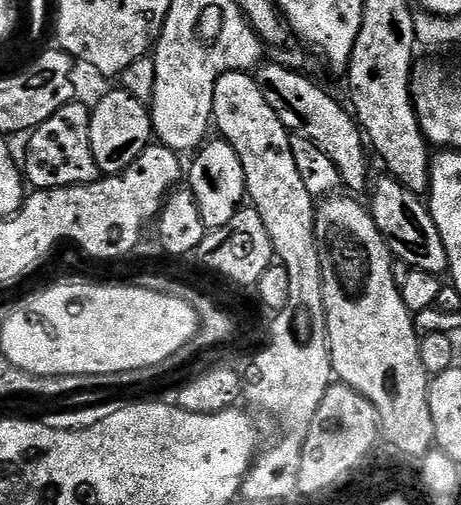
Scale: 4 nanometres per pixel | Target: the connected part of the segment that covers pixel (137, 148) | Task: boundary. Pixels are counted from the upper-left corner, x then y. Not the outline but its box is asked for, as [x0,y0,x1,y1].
[89,92,152,177]

